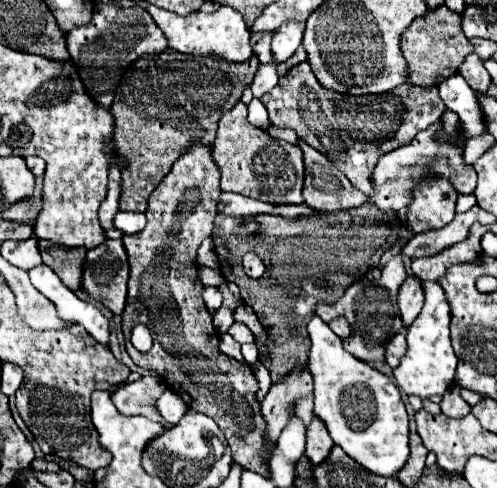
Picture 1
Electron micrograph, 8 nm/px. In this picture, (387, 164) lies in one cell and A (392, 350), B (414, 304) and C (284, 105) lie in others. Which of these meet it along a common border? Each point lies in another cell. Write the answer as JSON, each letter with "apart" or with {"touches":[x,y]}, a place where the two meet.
{"A":"apart","B":"apart","C":{"touches":[391,151]}}

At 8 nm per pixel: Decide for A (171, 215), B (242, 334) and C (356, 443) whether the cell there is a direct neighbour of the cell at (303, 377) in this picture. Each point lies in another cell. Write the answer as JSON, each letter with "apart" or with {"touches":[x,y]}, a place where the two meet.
{"A":{"touches":[264,427]},"B":"apart","C":{"touches":[312,379]}}

